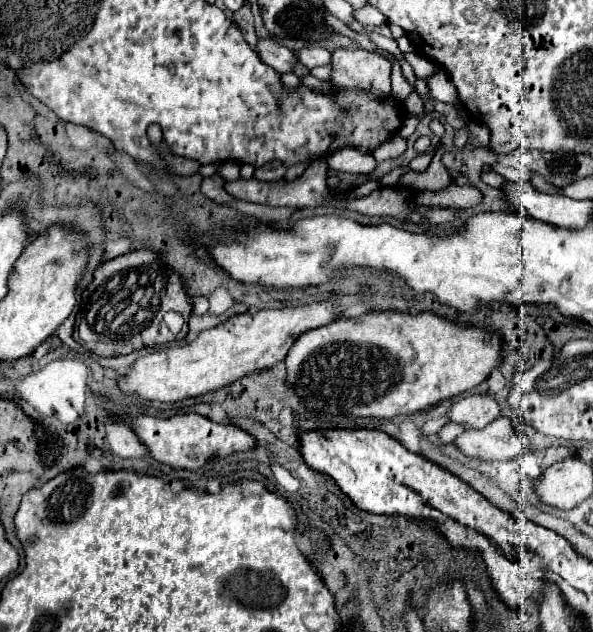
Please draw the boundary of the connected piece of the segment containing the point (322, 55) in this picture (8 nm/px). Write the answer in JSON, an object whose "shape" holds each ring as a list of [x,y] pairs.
{"shape":[[[306,47],[306,49],[298,49],[294,53],[308,69],[330,63],[330,51],[324,47]]]}

